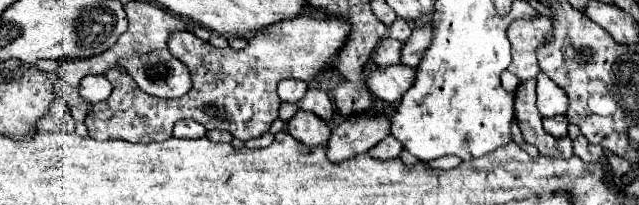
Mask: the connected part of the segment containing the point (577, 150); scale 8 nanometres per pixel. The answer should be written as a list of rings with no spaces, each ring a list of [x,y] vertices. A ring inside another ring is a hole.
[[[570,124],[568,136],[570,136],[572,142],[574,142],[574,154],[576,154],[578,158],[582,158],[584,162],[600,162],[600,160],[602,160],[602,162],[606,164],[606,168],[610,168],[610,164],[608,164],[608,160],[606,160],[606,156],[604,156],[604,152],[602,152],[602,148],[586,142],[586,138],[582,138],[582,132],[580,132],[576,126]]]

